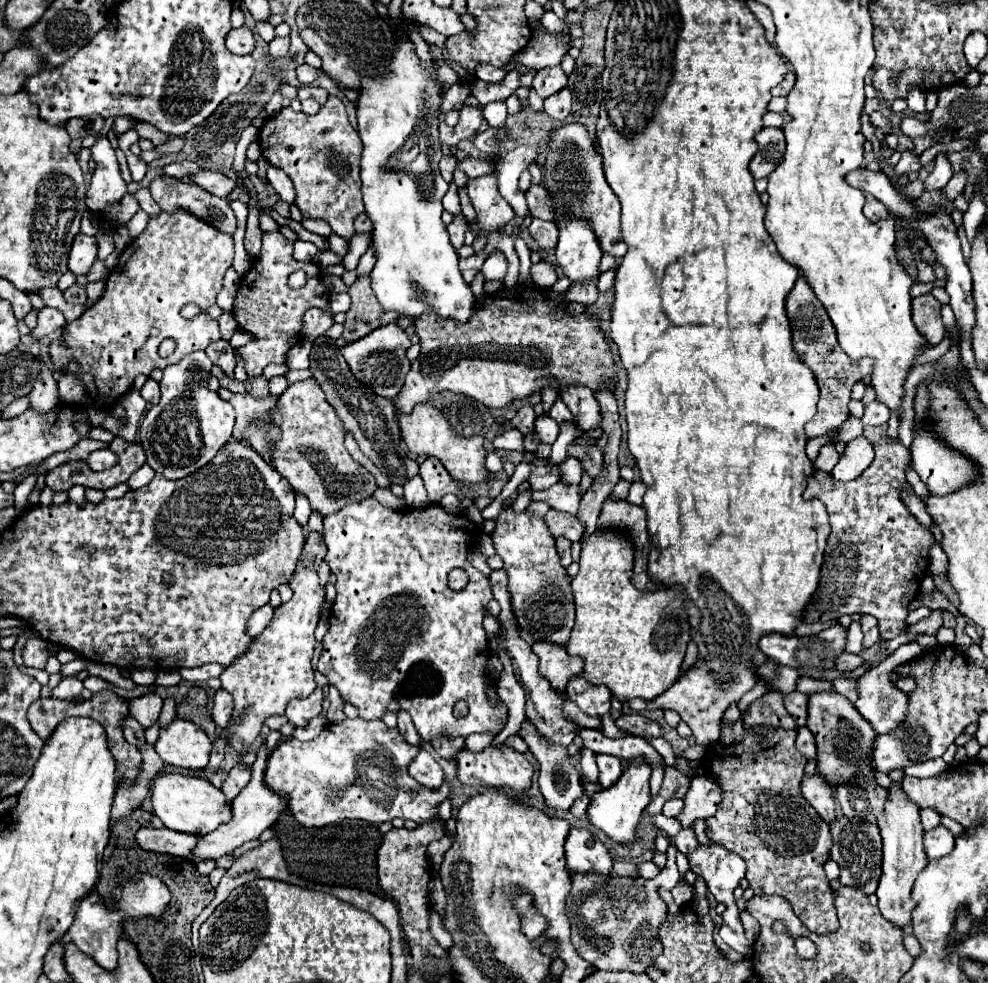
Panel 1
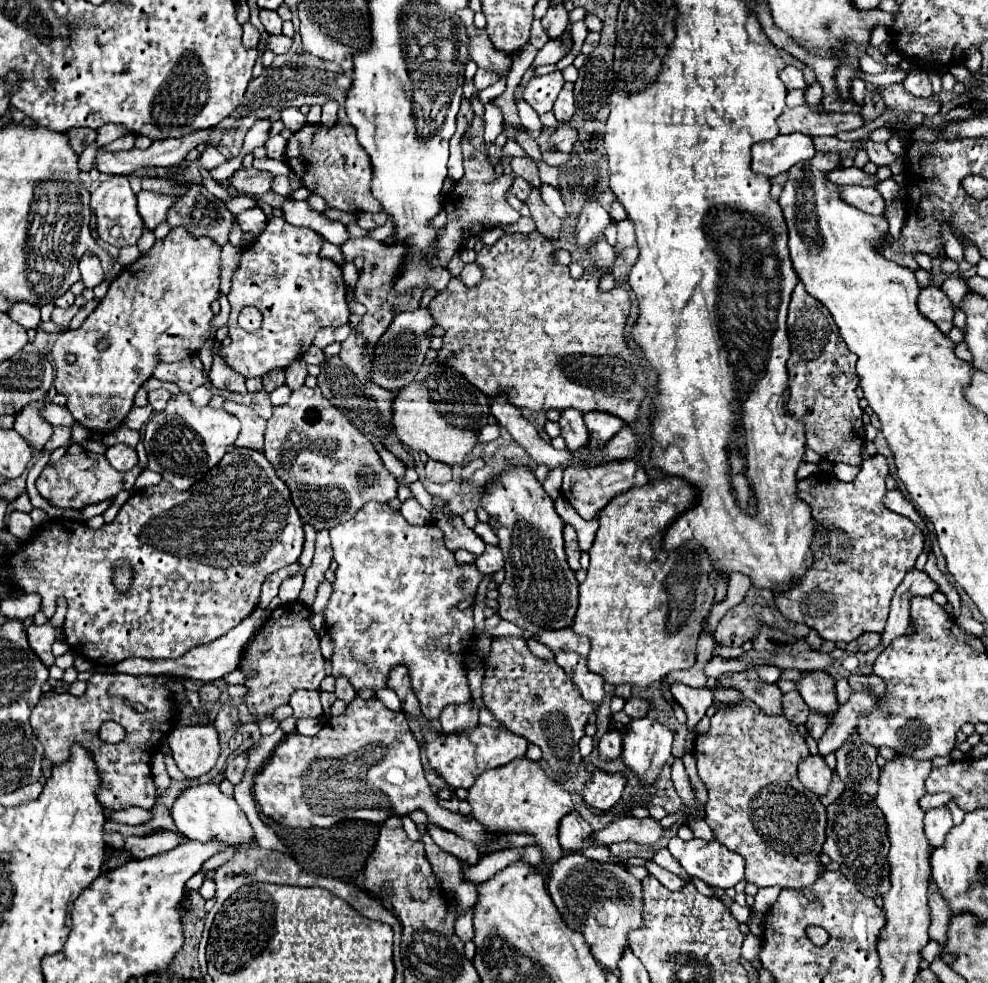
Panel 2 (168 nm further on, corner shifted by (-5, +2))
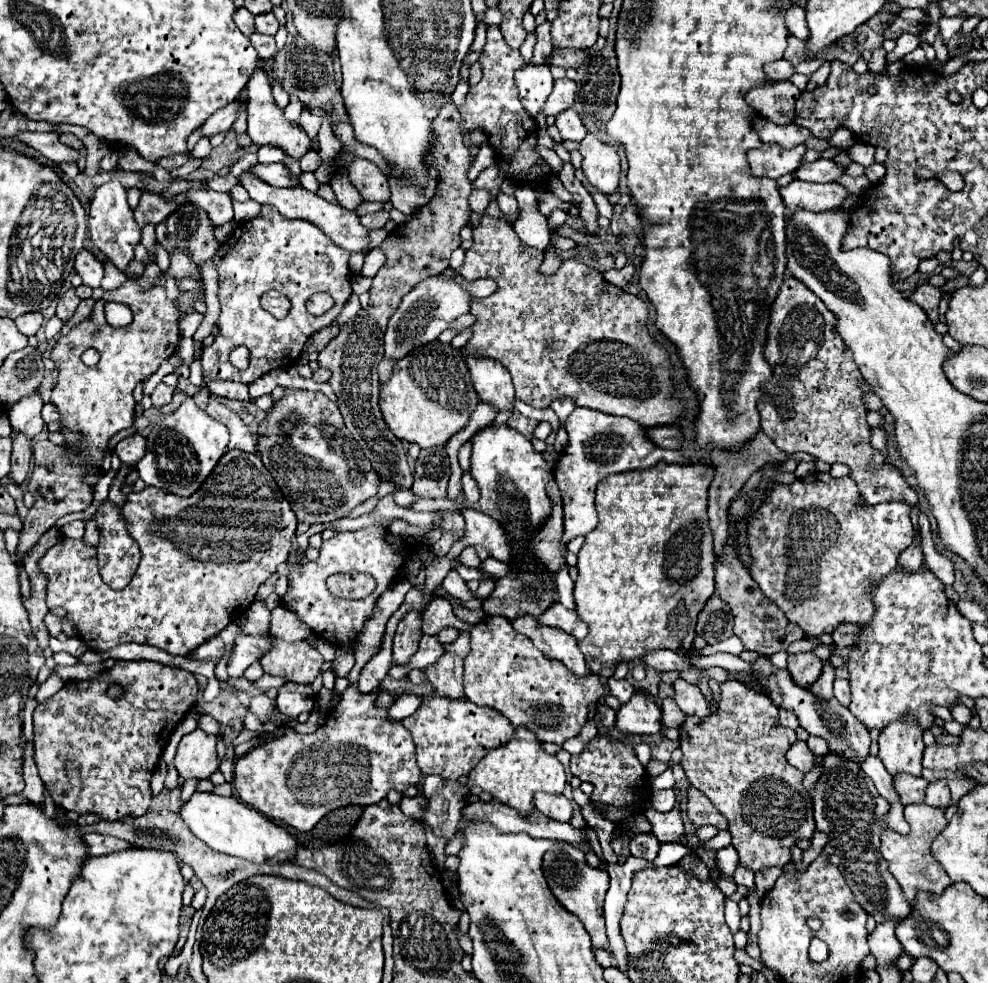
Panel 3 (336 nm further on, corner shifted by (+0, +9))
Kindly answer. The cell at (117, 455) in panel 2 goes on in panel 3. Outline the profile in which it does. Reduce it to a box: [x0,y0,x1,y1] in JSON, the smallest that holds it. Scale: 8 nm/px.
[114,434,146,464]

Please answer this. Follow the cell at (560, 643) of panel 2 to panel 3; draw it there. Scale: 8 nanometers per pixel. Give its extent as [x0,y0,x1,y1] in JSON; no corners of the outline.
[538,602,588,640]

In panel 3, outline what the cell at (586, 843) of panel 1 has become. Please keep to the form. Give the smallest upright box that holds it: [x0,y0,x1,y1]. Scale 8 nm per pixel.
[534,792,572,822]

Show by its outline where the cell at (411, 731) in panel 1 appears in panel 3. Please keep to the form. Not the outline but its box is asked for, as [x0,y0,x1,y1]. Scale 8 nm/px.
[392,610,422,664]

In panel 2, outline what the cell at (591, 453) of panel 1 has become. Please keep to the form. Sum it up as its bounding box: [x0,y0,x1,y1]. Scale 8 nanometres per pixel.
[559,409,589,451]

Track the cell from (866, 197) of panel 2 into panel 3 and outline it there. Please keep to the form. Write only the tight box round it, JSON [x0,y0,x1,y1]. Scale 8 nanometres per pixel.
[778,180,848,212]

